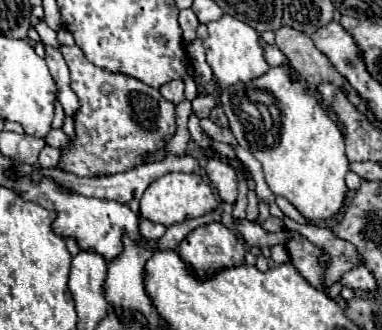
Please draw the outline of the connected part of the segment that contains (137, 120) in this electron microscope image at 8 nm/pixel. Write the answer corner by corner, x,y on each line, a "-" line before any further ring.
61,46
71,72
71,88
79,96
75,138
63,148
59,170
75,176
101,176
127,172
143,162
145,152
155,152
175,134
175,106
159,90
121,72
109,72
91,64
77,46

